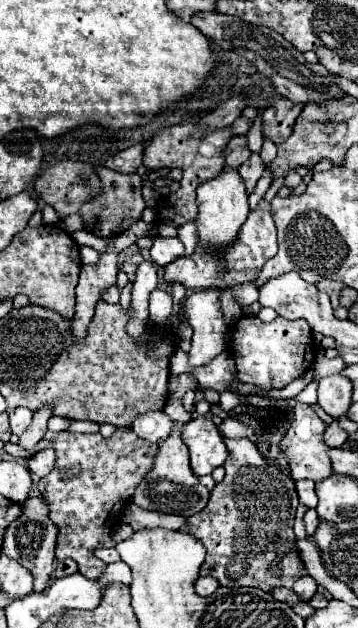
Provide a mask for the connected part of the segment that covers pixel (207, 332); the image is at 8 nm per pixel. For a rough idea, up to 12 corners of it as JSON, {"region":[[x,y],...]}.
{"region":[[202,289],[184,301],[194,329],[190,365],[224,351],[220,291]]}

